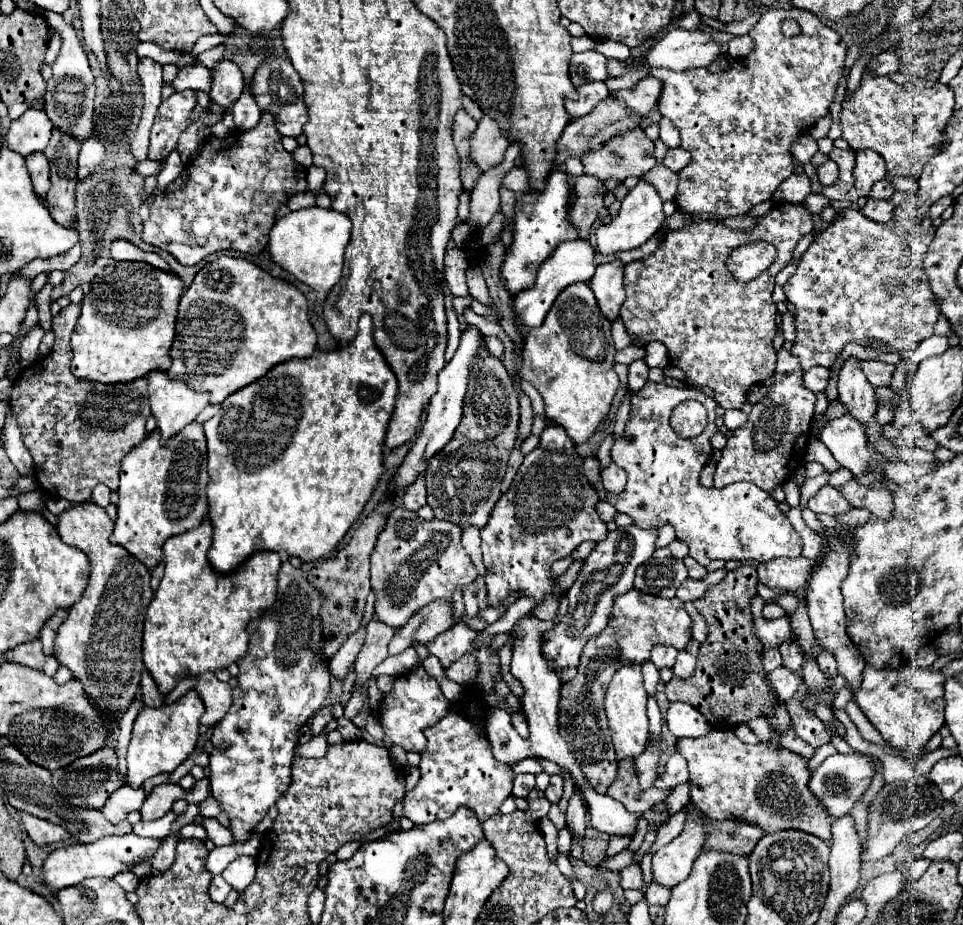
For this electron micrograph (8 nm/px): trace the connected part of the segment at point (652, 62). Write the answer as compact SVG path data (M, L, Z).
M669 30L647 56L647 68L687 70L709 66L721 54L721 44L699 30Z

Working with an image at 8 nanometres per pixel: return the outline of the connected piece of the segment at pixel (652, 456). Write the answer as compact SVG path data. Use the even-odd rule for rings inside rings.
M647 382L639 392L631 394L631 418L625 426L625 436L619 438L611 448L611 460L625 468L627 472L627 486L621 494L607 494L609 504L617 508L617 512L629 514L639 528L661 528L663 524L671 524L675 528L675 534L679 540L683 540L689 546L689 556L695 558L699 564L707 566L711 560L757 560L767 562L771 558L789 556L795 558L801 554L801 538L793 530L791 522L785 514L779 512L777 502L757 488L755 484L741 482L727 488L703 488L699 484L699 472L705 466L705 462L711 458L711 436L717 432L715 428L715 400L707 394L703 394L699 388L685 386L685 388L671 388L667 384L655 384ZM683 400L697 400L701 402L709 412L709 424L707 428L695 436L695 438L681 438L673 434L673 428L669 426L669 416L673 406L681 404Z

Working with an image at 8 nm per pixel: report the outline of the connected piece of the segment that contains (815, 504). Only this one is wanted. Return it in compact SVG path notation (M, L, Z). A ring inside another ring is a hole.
M823 486L811 500L809 500L809 508L815 512L815 514L829 514L829 516L839 516L847 510L851 510L849 502L839 494L837 488L833 486Z

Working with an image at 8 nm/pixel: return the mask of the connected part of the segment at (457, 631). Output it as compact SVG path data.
M457 622L455 628L439 634L435 640L431 640L431 644L427 644L427 650L429 650L429 654L437 656L443 666L451 666L463 654L479 650L479 644L475 642L477 634L479 632L465 626L465 622Z

